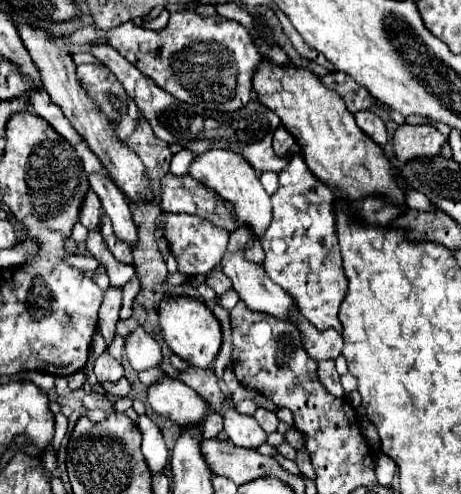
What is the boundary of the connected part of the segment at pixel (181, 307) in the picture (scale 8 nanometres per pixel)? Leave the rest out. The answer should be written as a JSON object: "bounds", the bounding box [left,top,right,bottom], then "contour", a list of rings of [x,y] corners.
{"bounds":[158,296,222,368],"contour":[[[166,296],[158,306],[158,316],[160,336],[176,356],[198,368],[212,366],[212,360],[216,358],[222,344],[222,332],[220,322],[214,318],[214,314],[206,308],[204,302],[188,296]]]}

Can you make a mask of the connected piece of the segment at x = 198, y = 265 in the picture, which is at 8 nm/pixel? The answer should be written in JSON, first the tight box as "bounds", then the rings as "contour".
{"bounds":[164,214,228,276],"contour":[[[168,214],[164,222],[164,238],[168,240],[168,250],[176,258],[178,270],[190,276],[208,274],[218,262],[222,262],[228,246],[228,230],[220,230],[206,218],[196,218],[196,214]]]}

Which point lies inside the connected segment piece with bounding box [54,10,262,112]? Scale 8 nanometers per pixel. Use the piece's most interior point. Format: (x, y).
(209, 62)

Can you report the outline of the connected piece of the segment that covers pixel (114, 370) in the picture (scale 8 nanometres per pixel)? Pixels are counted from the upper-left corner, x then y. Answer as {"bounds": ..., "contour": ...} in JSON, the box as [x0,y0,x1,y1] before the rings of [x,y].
{"bounds":[94,354,124,384],"contour":[[[102,354],[96,358],[96,364],[94,364],[94,374],[98,378],[100,384],[104,382],[118,382],[122,376],[124,376],[124,368],[118,360],[114,360],[110,354]]]}

